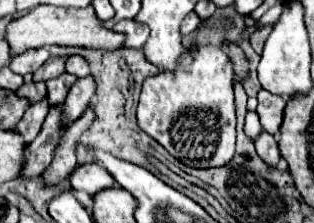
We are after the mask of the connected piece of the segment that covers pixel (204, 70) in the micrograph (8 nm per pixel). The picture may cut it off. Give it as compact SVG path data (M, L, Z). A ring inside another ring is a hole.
M212 16L202 20L202 26L196 30L194 44L176 62L176 68L172 72L158 72L142 84L138 126L160 142L174 158L192 168L224 166L234 156L234 68L226 52L226 32L232 26L232 18Z

